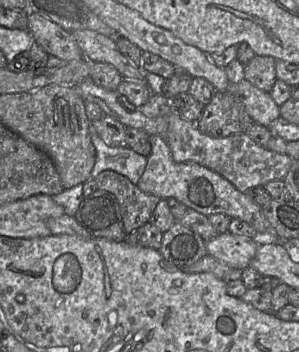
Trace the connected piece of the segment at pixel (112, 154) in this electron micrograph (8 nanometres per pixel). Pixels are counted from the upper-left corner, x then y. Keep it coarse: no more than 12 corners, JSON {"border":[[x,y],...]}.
{"border":[[91,129],[91,179],[112,170],[136,185],[147,157],[127,146],[110,147]]}

